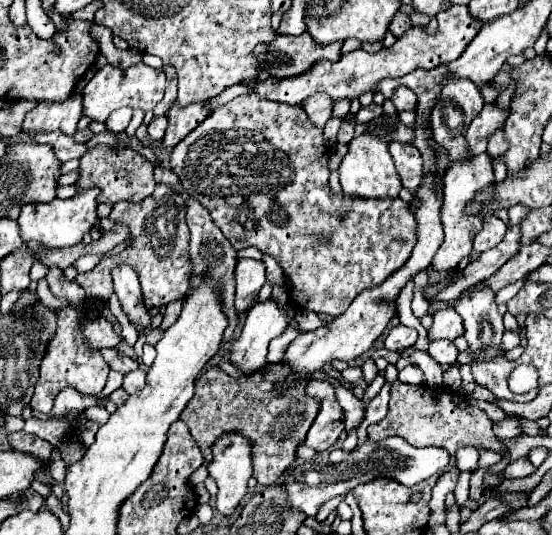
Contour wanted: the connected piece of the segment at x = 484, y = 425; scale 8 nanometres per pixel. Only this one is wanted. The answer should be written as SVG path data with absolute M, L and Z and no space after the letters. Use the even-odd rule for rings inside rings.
M396 380L392 384L390 410L384 420L368 426L368 438L384 440L388 436L402 436L412 446L442 446L452 454L450 468L456 468L456 450L462 446L486 448L502 456L508 454L508 448L492 432L492 426L492 420L478 406L454 404L454 394L444 386L412 386Z

